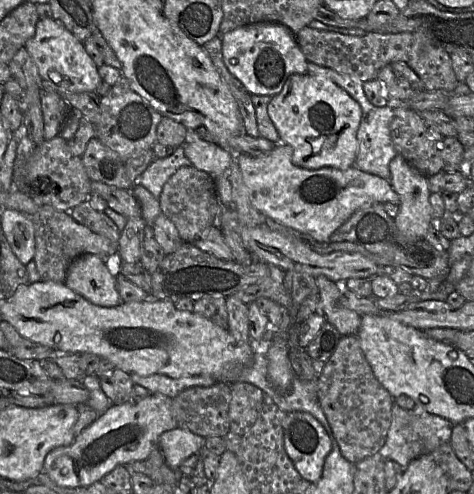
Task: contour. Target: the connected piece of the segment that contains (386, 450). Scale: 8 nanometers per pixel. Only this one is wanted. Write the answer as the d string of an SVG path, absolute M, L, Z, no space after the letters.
M392 407L392 421L385 444L379 455L407 468L410 460L410 444L436 435L442 443L450 442L455 424L443 417L428 413L422 408L405 410Z

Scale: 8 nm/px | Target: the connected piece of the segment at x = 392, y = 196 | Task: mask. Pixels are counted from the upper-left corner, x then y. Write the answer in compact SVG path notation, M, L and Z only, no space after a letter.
M275 143L272 152L263 158L244 153L236 155L251 205L266 218L323 242L362 207L387 202L400 207L399 195L384 178L359 170L354 165L347 169L305 169L293 164L292 155L293 148L284 143Z

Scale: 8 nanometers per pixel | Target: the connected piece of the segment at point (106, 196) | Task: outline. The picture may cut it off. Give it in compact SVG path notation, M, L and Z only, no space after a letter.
M91 181L91 194L102 197L107 207L125 218L141 216L141 208L130 190L118 189L101 182Z

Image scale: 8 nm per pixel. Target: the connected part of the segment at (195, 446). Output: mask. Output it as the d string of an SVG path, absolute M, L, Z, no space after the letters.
M176 426L160 435L158 447L167 465L172 470L178 471L186 458L196 454L202 448L204 441L204 437Z

